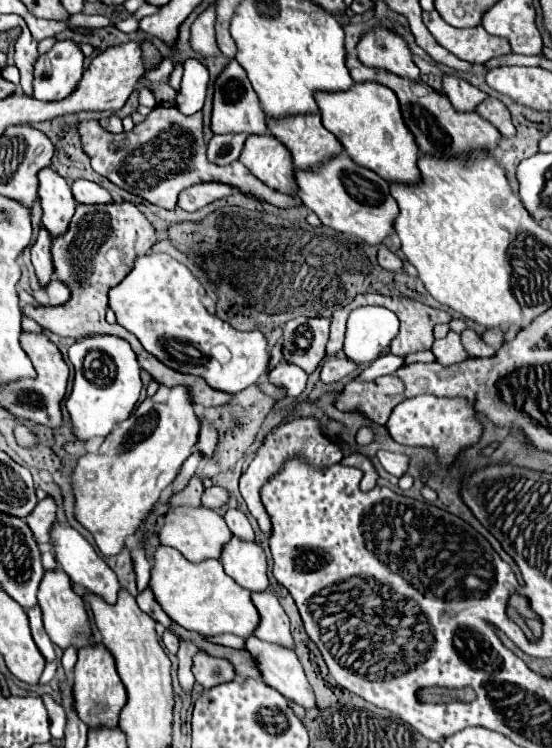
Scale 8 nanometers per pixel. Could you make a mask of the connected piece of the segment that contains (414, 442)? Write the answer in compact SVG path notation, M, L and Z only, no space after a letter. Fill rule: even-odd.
M418 395L406 399L394 407L386 429L390 437L400 445L410 447L434 447L440 455L440 463L450 463L460 449L480 439L482 427L474 417L474 409L464 399L440 399L434 395Z

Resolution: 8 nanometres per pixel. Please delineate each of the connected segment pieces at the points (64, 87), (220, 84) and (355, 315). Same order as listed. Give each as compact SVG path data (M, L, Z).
M56 41L34 65L34 97L40 101L64 99L78 85L84 71L82 65L84 53L76 41Z
M234 59L220 73L214 83L214 111L212 111L212 131L214 133L246 133L246 135L266 135L266 113L260 107L256 91L248 81L248 75L240 63Z
M386 307L354 309L346 323L344 353L356 363L372 363L386 351L398 331L400 321L394 311Z

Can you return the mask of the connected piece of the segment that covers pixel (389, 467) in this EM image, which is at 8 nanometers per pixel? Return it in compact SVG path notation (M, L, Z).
M378 451L378 453L376 453L376 457L380 459L382 467L384 467L388 473L396 475L396 477L402 477L402 475L404 475L404 471L406 471L406 467L408 467L408 457L406 457L406 455L400 455L400 453Z

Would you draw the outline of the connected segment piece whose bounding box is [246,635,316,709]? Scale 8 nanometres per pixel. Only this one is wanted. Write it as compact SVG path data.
M254 635L246 639L246 649L260 661L262 679L270 687L304 709L316 709L316 695L294 651L280 645L268 645Z

